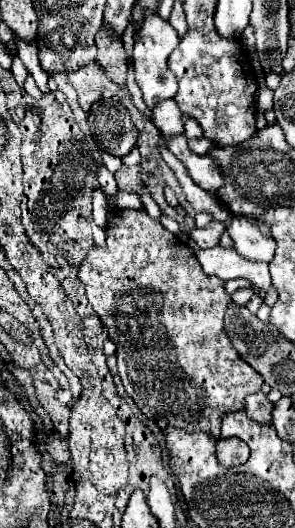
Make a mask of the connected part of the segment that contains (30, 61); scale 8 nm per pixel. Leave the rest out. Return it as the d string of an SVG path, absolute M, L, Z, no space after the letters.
M18 38L18 58L24 62L24 66L28 68L30 76L36 80L36 86L38 86L44 94L50 92L50 90L48 90L48 78L50 78L50 74L44 72L42 66L40 66L36 44L26 44L26 42L22 42L22 40Z

